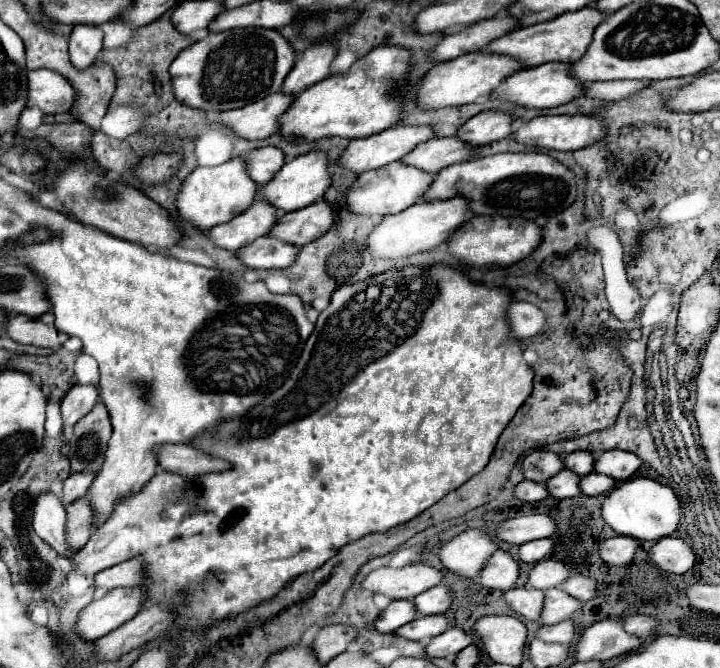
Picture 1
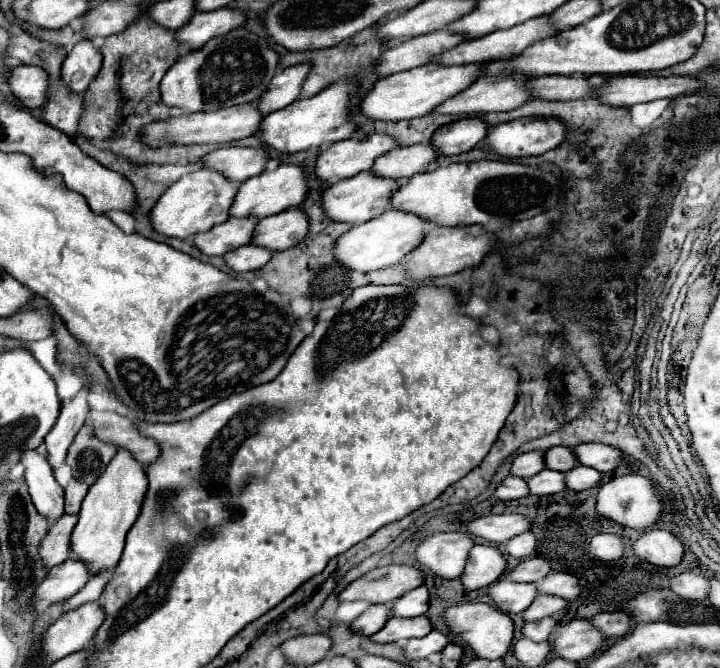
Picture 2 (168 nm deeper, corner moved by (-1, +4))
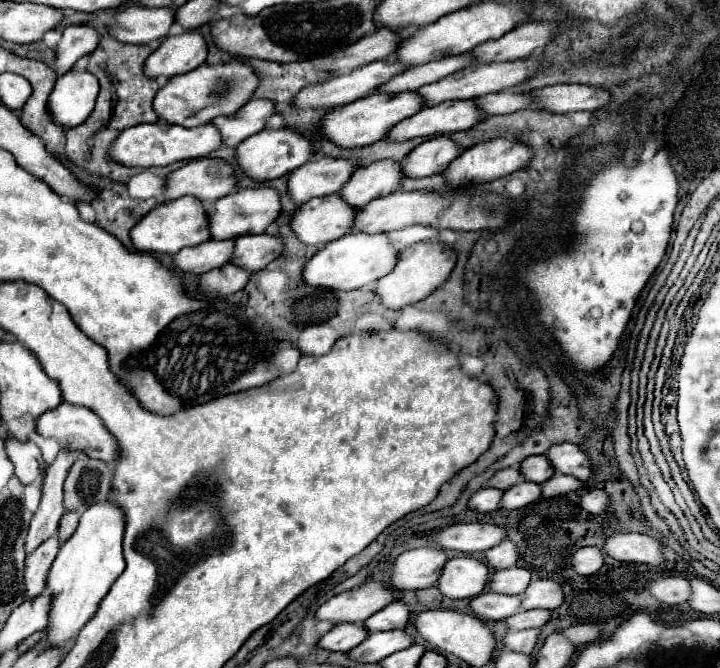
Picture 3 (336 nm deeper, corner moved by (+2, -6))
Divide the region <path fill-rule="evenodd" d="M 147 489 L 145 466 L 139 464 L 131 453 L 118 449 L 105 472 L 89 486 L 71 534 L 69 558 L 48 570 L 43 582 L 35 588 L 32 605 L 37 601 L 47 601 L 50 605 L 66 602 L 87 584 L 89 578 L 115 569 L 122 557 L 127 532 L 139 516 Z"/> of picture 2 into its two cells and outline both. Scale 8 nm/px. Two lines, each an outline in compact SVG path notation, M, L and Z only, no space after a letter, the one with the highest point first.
M123 449L117 450L105 472L89 486L79 510L77 524L71 534L69 558L83 562L90 578L100 573L111 573L121 560L127 532L139 516L147 489L145 466L139 464L131 453Z
M67 558L48 570L43 582L36 586L32 605L36 605L37 601L47 601L50 605L66 602L87 584L89 578L87 566L83 562Z

